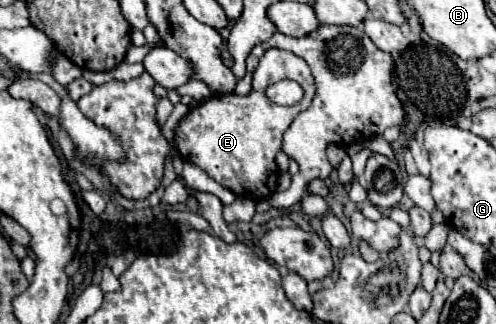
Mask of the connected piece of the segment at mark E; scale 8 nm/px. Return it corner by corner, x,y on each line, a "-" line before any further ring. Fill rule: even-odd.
270,49
264,53
254,71
252,87
254,91
246,97
226,93
200,101
182,117
176,129
174,149
184,161
204,169
216,183
230,189
234,195
258,201
270,197
278,187
278,165
274,159
282,147
284,131
302,109
310,107
314,99
314,77
304,59
290,51
-
280,79
294,79
304,87
304,99
298,105
282,107
264,95
266,87
278,83

